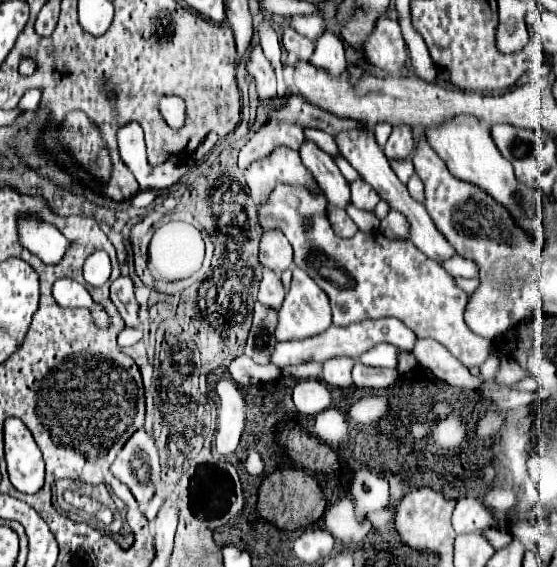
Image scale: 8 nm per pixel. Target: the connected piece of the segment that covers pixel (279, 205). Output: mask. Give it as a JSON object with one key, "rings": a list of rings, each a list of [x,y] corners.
{"rings":[[[276,185],[268,199],[258,207],[258,219],[264,229],[278,227],[288,237],[294,247],[294,265],[310,273],[310,277],[324,289],[330,297],[334,325],[350,325],[364,319],[380,319],[380,317],[396,317],[406,327],[410,327],[418,337],[430,337],[442,343],[458,361],[462,361],[468,369],[480,367],[490,355],[490,341],[474,335],[464,323],[464,307],[468,301],[468,293],[454,285],[454,279],[432,259],[424,257],[410,241],[398,241],[384,237],[384,243],[378,241],[376,233],[358,231],[354,237],[344,239],[336,235],[328,221],[328,201],[324,195],[316,195],[310,189],[300,189],[294,185]]]}

